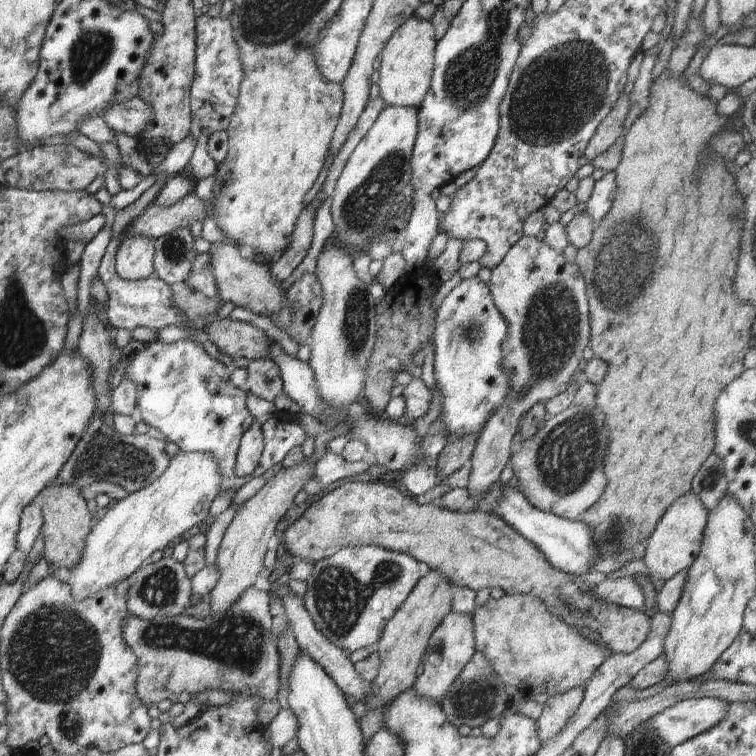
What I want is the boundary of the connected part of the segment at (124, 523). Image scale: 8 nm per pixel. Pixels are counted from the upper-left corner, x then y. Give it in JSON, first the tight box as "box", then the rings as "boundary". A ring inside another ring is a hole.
{"box":[67,451,221,601],"boundary":[[[179,451],[175,456],[169,459],[168,466],[166,470],[164,470],[163,474],[159,476],[158,479],[154,480],[152,484],[141,488],[139,491],[129,493],[126,498],[119,500],[116,502],[102,518],[98,522],[96,522],[96,526],[91,528],[91,531],[88,533],[88,536],[85,540],[85,547],[83,548],[82,558],[79,563],[74,566],[70,571],[70,577],[67,580],[67,583],[71,586],[72,594],[76,600],[81,601],[82,599],[88,598],[89,596],[98,594],[102,588],[110,587],[115,585],[117,582],[120,582],[122,579],[127,579],[132,572],[136,572],[146,560],[154,554],[154,552],[158,552],[158,550],[164,550],[172,540],[176,540],[176,538],[182,538],[182,534],[186,532],[186,530],[190,530],[192,526],[200,526],[205,527],[207,523],[212,519],[209,514],[210,504],[216,496],[219,495],[221,491],[221,470],[219,469],[219,464],[215,462],[213,456],[210,453],[203,452],[186,452]]]}

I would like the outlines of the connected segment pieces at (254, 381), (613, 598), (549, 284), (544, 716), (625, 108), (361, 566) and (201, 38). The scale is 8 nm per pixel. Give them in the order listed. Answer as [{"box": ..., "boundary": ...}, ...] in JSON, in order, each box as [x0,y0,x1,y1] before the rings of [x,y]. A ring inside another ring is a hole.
[{"box":[244,359,283,403],"boundary":[[[254,359],[247,366],[248,378],[244,385],[255,397],[274,403],[283,393],[283,380],[279,366],[270,359]]]},{"box":[593,575,644,610],"boundary":[[[632,575],[609,579],[593,586],[593,595],[607,603],[642,610],[644,593],[642,587]]]},{"box":[467,235,591,510],"boundary":[[[522,235],[522,238],[506,253],[502,262],[492,269],[487,285],[496,308],[507,324],[507,337],[501,344],[501,367],[508,377],[510,390],[505,403],[492,413],[484,425],[473,450],[467,487],[473,502],[472,510],[476,510],[479,500],[489,488],[500,481],[500,473],[506,468],[512,454],[510,446],[514,434],[520,429],[518,422],[521,416],[535,404],[545,403],[568,388],[578,370],[578,364],[583,358],[582,351],[588,346],[591,334],[586,281],[577,265],[570,263],[564,254],[549,247],[545,240],[540,241],[536,237]]]},{"box":[535,685,585,744],"boundary":[[[580,685],[545,700],[542,714],[535,720],[541,744],[562,730],[580,706],[584,693],[585,687]]]},{"box":[585,92,631,162],"boundary":[[[623,92],[614,103],[608,116],[598,125],[595,135],[590,139],[586,147],[585,155],[589,162],[592,162],[599,154],[608,150],[618,138],[624,136],[625,129],[622,124],[626,120],[630,108],[631,100],[629,95]]]},{"box":[303,545,421,654],"boundary":[[[378,545],[344,547],[314,564],[306,579],[303,605],[316,628],[334,646],[350,654],[380,640],[388,621],[421,579],[418,568],[420,564],[414,557]]]},{"box":[190,13,245,136],"boundary":[[[199,13],[195,23],[195,77],[190,91],[190,106],[193,116],[200,120],[202,131],[209,132],[210,136],[216,130],[227,130],[245,74],[238,45],[233,39],[231,20],[228,17],[210,18]]]}]

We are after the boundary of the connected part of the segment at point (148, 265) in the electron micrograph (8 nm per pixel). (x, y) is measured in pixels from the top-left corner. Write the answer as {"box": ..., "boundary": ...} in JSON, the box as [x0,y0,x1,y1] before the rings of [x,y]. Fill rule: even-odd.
{"box":[115,235,155,281],"boundary":[[[130,235],[117,248],[115,271],[118,276],[131,281],[155,276],[154,257],[155,238]]]}

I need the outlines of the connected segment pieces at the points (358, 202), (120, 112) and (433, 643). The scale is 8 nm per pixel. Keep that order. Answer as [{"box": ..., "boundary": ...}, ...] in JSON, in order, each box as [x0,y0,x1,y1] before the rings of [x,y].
[{"box":[331,106,418,254],"boundary":[[[385,106],[372,128],[353,150],[335,184],[331,214],[335,224],[333,242],[355,254],[368,243],[389,236],[389,227],[402,188],[411,177],[411,156],[418,134],[414,107]]]},{"box":[102,97,152,139],"boundary":[[[134,97],[122,105],[110,105],[102,118],[113,131],[138,139],[152,115],[151,106],[144,99]]]},{"box":[414,611,475,704],"boundary":[[[450,611],[430,636],[424,656],[422,656],[422,674],[415,680],[414,688],[420,696],[434,699],[441,704],[450,685],[458,678],[466,663],[475,651],[475,630],[472,614]]]}]

